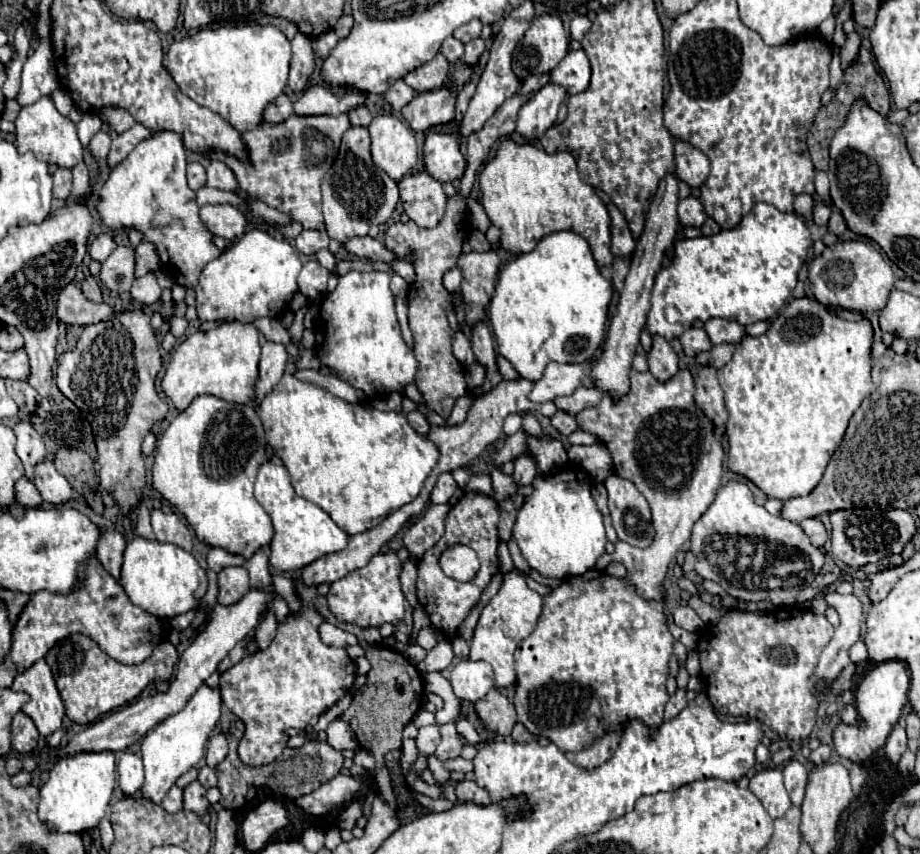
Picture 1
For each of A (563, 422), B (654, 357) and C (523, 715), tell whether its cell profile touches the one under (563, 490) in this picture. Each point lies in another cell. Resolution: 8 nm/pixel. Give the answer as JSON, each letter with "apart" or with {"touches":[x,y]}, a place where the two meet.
{"A":"apart","B":"apart","C":{"touches":[578,574]}}

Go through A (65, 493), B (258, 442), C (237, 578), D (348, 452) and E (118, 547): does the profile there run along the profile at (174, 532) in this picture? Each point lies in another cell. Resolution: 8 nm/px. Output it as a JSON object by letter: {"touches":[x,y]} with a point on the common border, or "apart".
{"A":"apart","B":{"touches":[185,520]},"C":"apart","D":"apart","E":"apart"}

